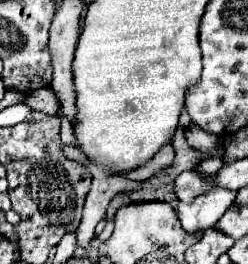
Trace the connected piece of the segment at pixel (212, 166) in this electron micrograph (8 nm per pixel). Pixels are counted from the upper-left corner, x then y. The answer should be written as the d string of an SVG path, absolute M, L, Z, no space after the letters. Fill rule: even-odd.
M220 154L218 156L208 156L208 158L202 160L202 164L196 164L194 166L194 170L196 172L202 172L202 174L216 174L220 168L222 168Z

